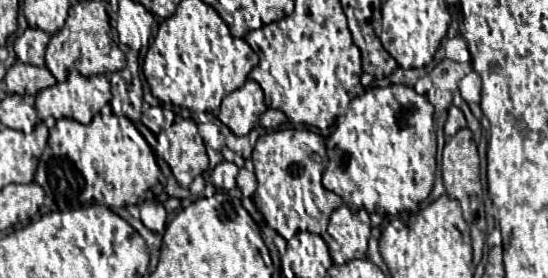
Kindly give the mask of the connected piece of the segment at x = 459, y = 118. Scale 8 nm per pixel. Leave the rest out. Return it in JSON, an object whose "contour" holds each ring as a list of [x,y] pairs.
{"contour":[[[451,106],[445,122],[445,136],[451,138],[451,136],[455,136],[457,130],[461,130],[461,128],[465,128],[465,126],[467,126],[467,124],[465,124],[463,112],[461,112],[457,106]]]}

